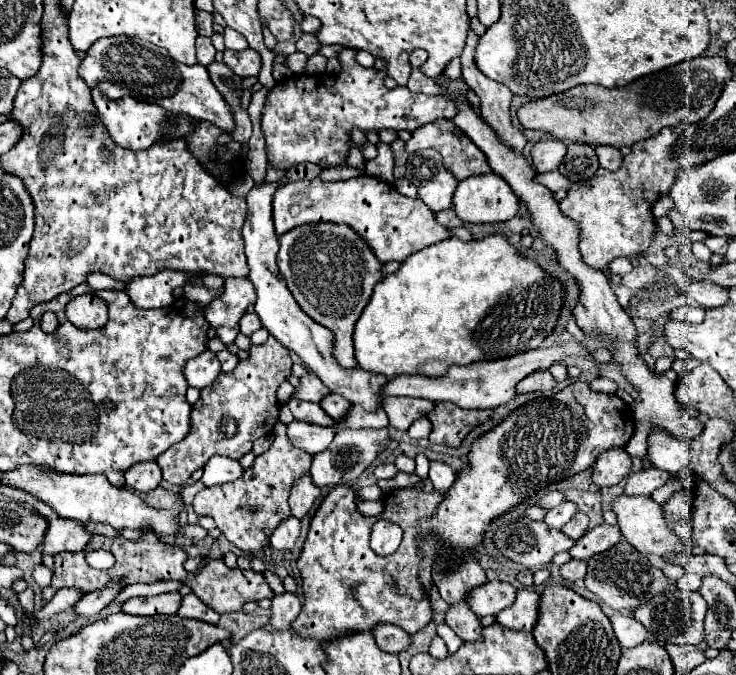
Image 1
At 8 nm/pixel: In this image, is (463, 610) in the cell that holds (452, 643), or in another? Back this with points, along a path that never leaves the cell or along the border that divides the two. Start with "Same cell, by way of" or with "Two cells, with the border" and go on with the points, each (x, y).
Two cells, with the border (445, 623), (448, 624), (448, 626), (462, 639), (463, 643)

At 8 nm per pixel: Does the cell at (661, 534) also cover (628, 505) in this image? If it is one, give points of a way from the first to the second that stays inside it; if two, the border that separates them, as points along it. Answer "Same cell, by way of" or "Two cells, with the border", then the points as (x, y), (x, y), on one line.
Same cell, by way of (653, 525)

